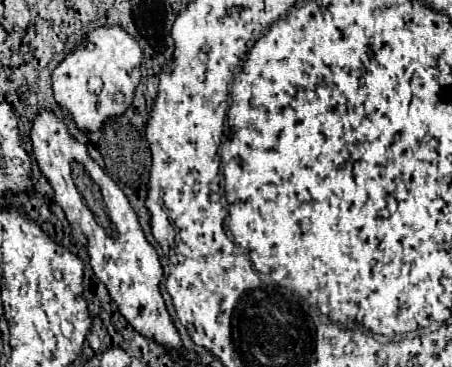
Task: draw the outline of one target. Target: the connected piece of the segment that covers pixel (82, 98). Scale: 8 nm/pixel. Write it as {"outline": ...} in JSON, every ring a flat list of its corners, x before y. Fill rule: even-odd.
{"outline":[[103,26,103,28,97,28,93,30,91,34,91,42,87,46,79,46,75,52,71,52,69,56,65,56,65,60,53,70,53,98,57,100,57,104,61,108,65,108,71,116,71,120,75,122,75,126,81,130,81,132,97,132,109,118,117,118,121,114,127,112,127,108,131,106,133,102,133,96,135,96,135,88,141,80,141,46,119,26],[91,76,99,76,101,82,103,82,103,88,101,88,101,98,97,94,91,94,87,90,87,82],[115,92,121,92,123,94,123,102,117,104,113,100]]}

